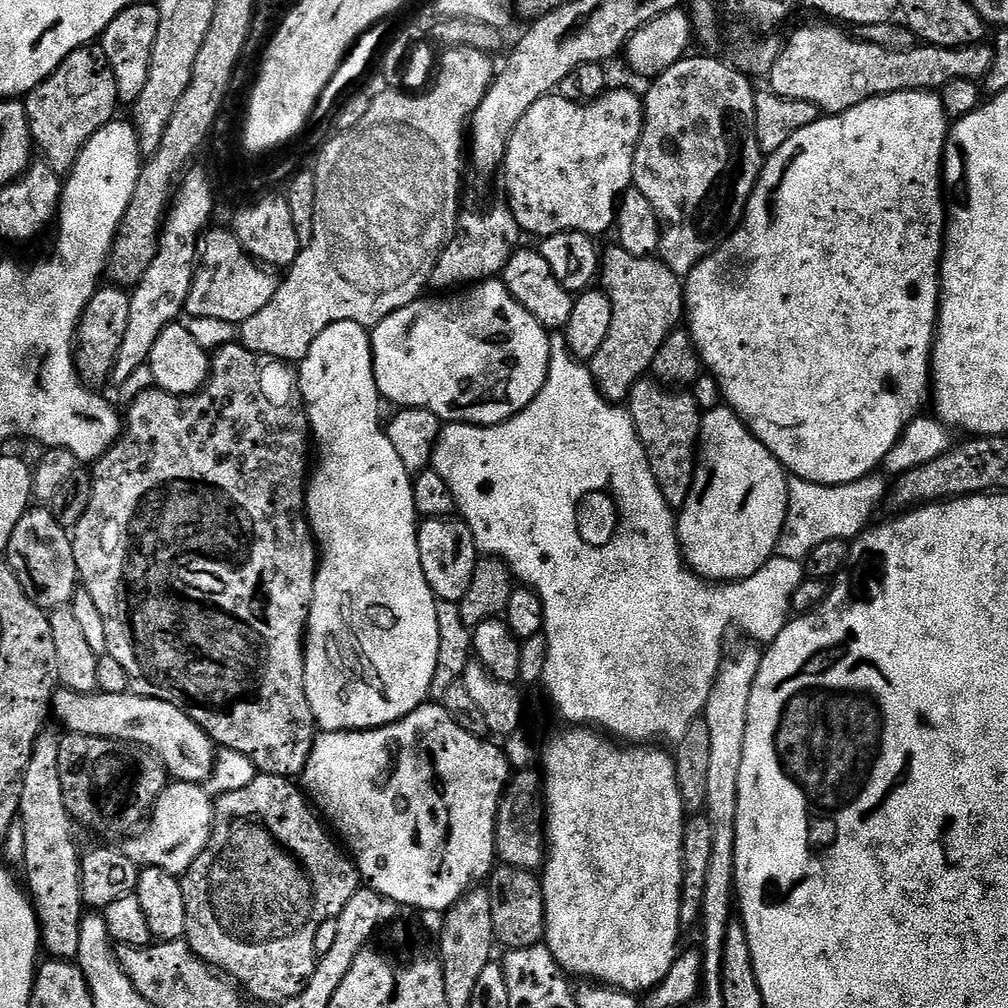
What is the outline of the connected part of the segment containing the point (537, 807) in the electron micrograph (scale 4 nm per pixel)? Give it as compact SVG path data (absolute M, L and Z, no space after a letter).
M520 770L509 779L496 805L496 858L501 865L535 873L546 855L542 827L542 780L532 770Z

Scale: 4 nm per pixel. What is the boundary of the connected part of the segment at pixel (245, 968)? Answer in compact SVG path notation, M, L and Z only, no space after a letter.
M258 774L254 778L254 782L250 782L250 786L242 786L242 790L234 790L215 797L212 833L208 839L208 845L204 847L202 854L198 854L198 858L189 866L188 871L180 880L182 898L186 906L184 940L192 949L192 953L199 960L203 960L209 968L231 978L245 993L248 991L254 999L261 1000L264 1004L276 1004L276 1006L282 1006L290 998L299 996L300 991L308 985L312 971L316 969L318 963L316 955L318 926L322 922L335 920L340 916L346 902L350 902L350 898L354 898L356 889L362 884L355 864L342 851L341 845L330 835L329 829L318 819L317 813L310 807L303 791L297 785L295 788L292 784L295 783L286 776Z

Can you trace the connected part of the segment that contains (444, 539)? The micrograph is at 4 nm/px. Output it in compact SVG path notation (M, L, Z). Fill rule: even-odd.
M460 518L424 520L416 529L416 541L422 574L433 596L440 602L459 602L470 586L478 559L478 549L467 524Z

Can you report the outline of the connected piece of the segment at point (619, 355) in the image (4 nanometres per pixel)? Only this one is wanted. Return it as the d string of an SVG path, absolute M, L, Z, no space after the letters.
M618 246L603 249L598 260L598 284L610 300L612 307L612 321L610 322L610 334L606 334L606 342L602 342L602 350L594 354L590 361L592 380L601 396L609 402L624 402L632 393L632 387L639 380L645 379L646 373L654 362L654 354L658 354L658 346L666 342L666 338L681 323L684 306L684 285L681 277L675 276L664 261L650 256L634 256L626 254Z

